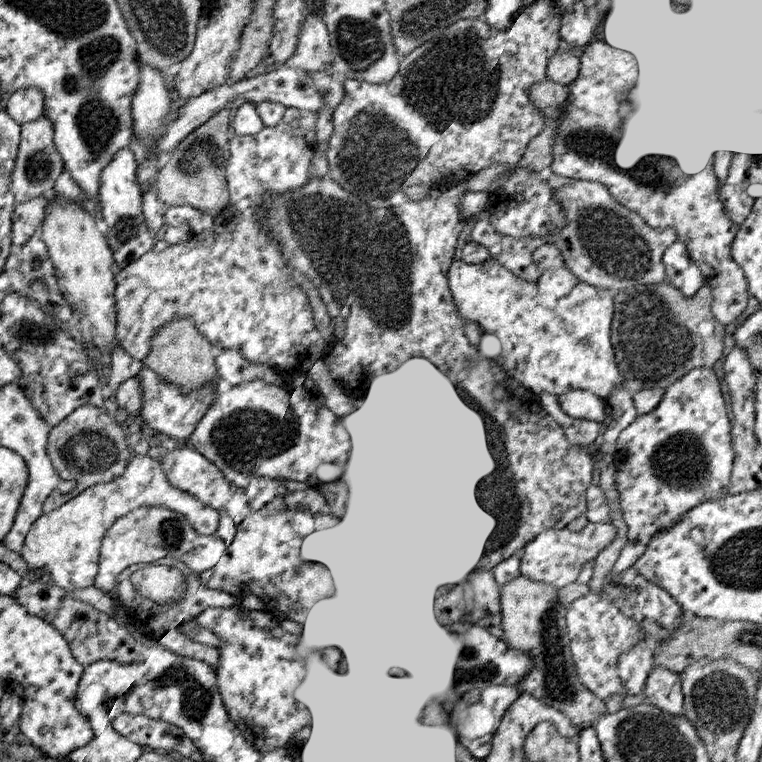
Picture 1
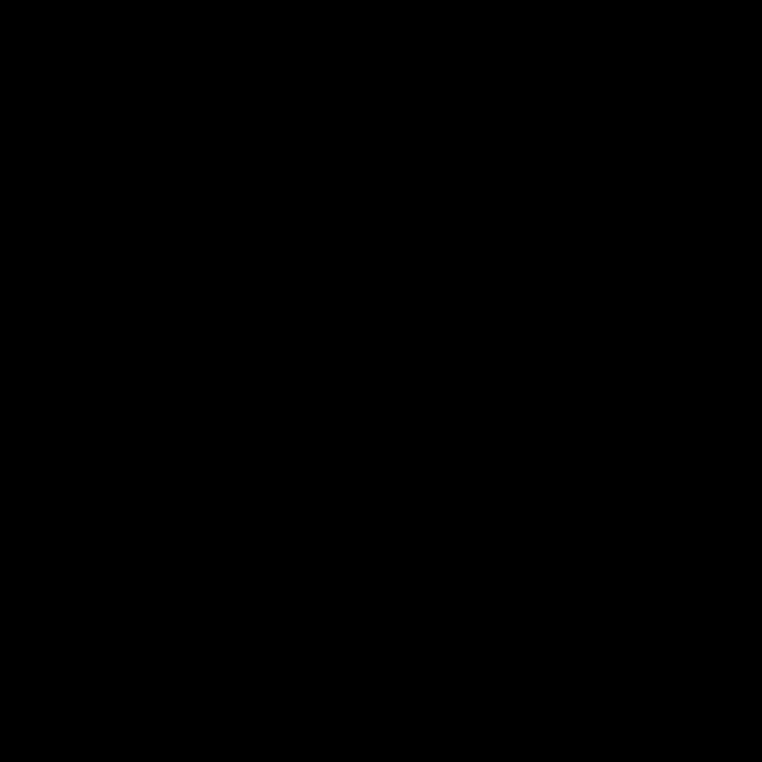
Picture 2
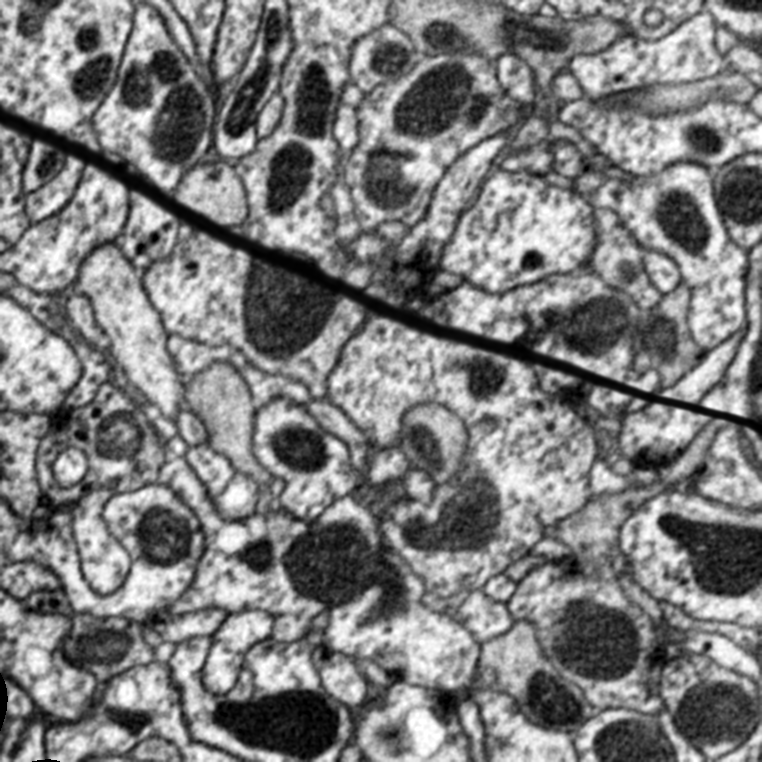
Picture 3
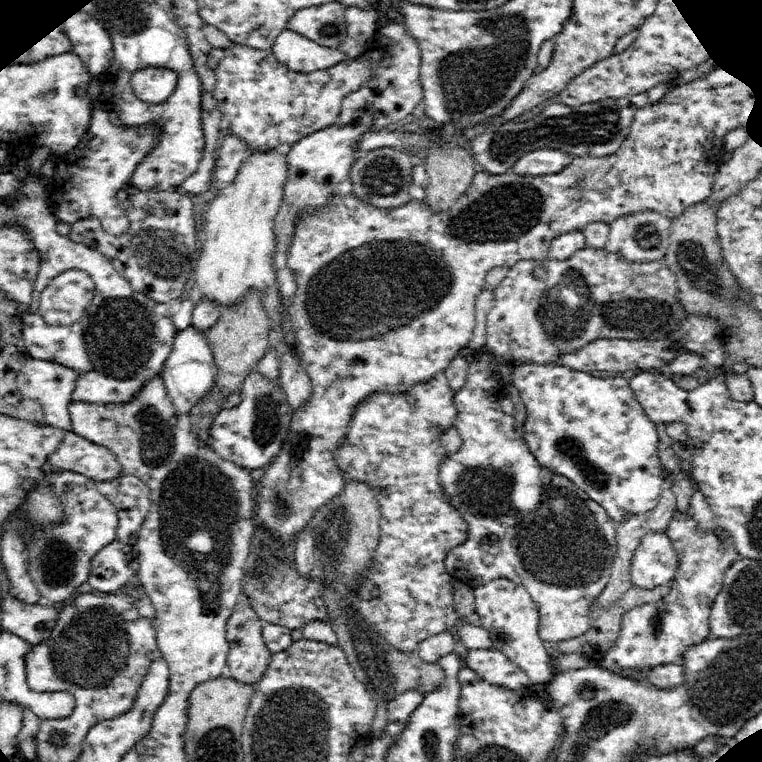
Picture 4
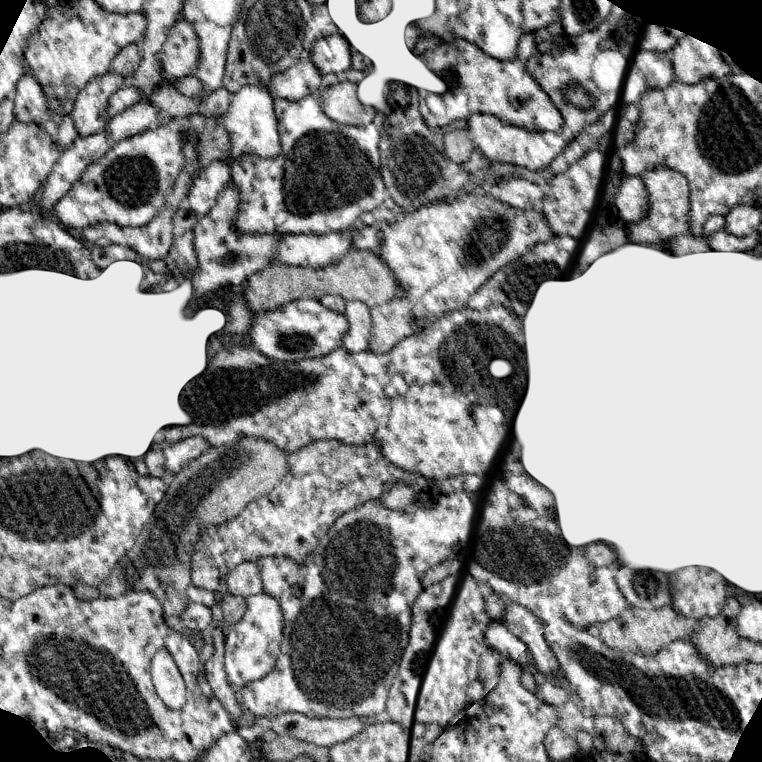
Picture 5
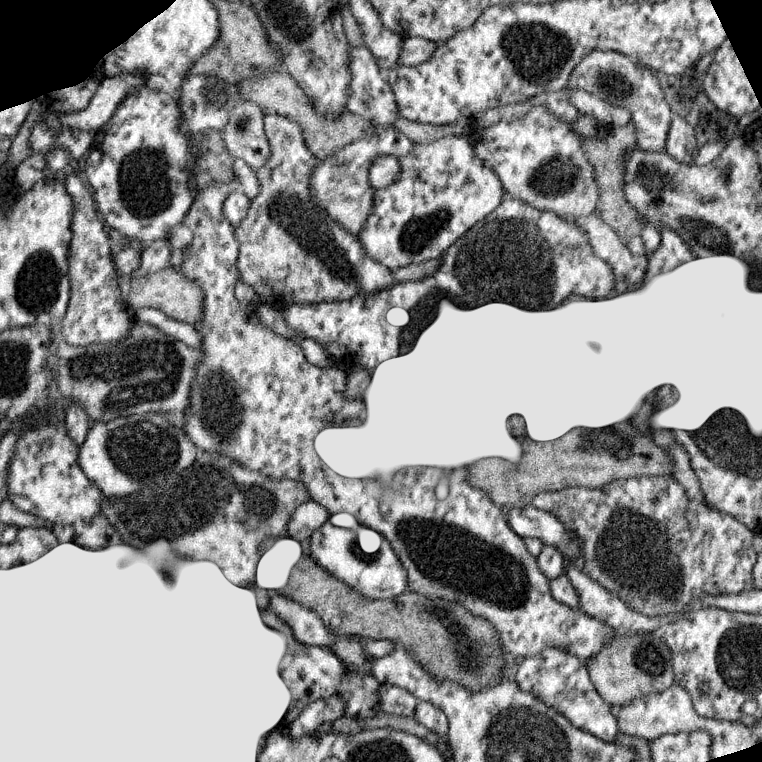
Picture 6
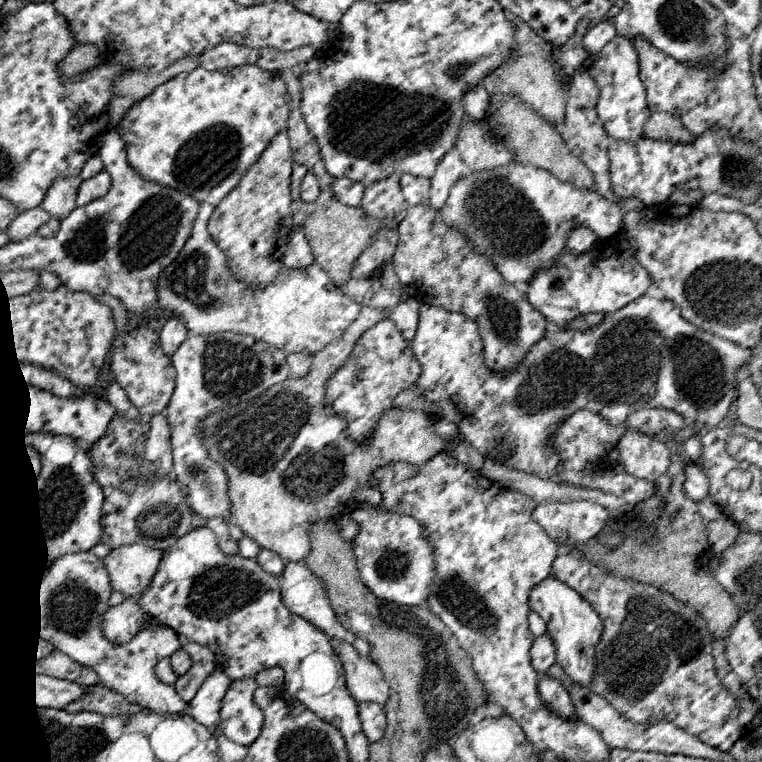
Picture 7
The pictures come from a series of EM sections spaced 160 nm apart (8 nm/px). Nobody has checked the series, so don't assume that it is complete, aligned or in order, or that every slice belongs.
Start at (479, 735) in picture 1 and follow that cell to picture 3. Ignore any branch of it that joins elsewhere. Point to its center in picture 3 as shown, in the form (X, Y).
(421, 760)

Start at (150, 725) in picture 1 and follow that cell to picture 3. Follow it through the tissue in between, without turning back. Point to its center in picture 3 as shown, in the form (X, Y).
(158, 749)

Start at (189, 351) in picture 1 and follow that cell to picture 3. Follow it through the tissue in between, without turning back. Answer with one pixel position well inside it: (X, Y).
(220, 396)

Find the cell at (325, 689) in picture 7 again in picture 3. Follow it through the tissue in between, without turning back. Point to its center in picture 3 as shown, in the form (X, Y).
(165, 539)

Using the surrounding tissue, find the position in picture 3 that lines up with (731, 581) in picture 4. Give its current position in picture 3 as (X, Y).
(723, 212)

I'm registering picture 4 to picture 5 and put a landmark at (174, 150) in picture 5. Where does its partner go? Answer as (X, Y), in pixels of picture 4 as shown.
(31, 465)

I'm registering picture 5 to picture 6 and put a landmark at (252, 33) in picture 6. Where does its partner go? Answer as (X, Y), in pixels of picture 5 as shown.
(692, 660)

